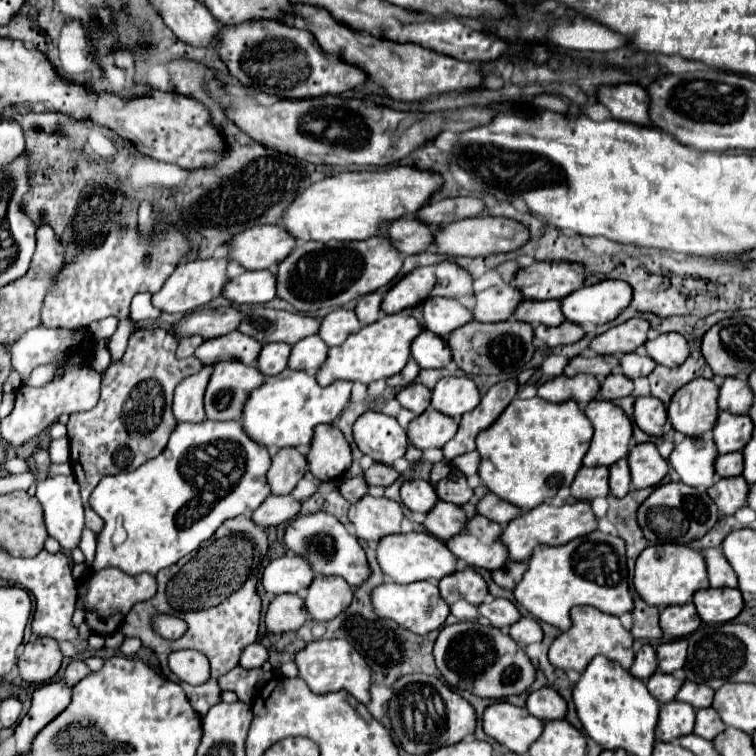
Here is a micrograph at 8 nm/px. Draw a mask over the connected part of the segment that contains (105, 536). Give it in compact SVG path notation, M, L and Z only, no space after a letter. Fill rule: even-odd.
M238 420L230 422L182 422L172 432L168 446L154 460L146 462L142 468L134 472L124 472L116 476L104 476L100 484L90 494L92 510L102 516L104 530L98 534L96 560L92 570L102 570L108 566L116 566L126 574L142 574L148 572L156 576L160 570L176 564L182 556L194 552L200 542L208 540L218 526L236 516L250 516L270 494L270 486L266 482L266 472L270 468L270 454L266 446L254 442L242 428ZM116 516L124 516L124 528L128 538L124 544L114 548L112 534Z

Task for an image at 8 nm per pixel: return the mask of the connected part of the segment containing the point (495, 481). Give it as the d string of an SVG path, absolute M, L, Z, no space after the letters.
M538 396L530 400L514 398L510 406L504 410L504 414L500 414L500 418L488 430L484 430L476 440L478 452L482 456L480 478L484 480L486 488L496 496L504 498L506 502L522 510L532 510L542 502L546 502L548 498L556 496L556 492L562 486L572 484L578 468L582 466L582 458L588 452L590 440L592 440L592 424L574 400L556 404L542 400Z

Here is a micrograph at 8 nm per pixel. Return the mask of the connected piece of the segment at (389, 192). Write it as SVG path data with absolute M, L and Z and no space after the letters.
M392 166L388 170L342 172L306 188L282 216L282 226L298 240L366 240L380 234L384 222L416 214L438 190L444 178L432 170L414 166Z

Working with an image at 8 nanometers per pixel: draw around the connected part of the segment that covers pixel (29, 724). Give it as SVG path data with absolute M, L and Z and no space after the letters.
M62 680L44 684L34 692L28 716L24 716L14 730L16 754L30 752L30 744L36 738L36 734L46 724L50 724L60 712L66 710L66 706L70 704L70 696L72 688L66 686Z

